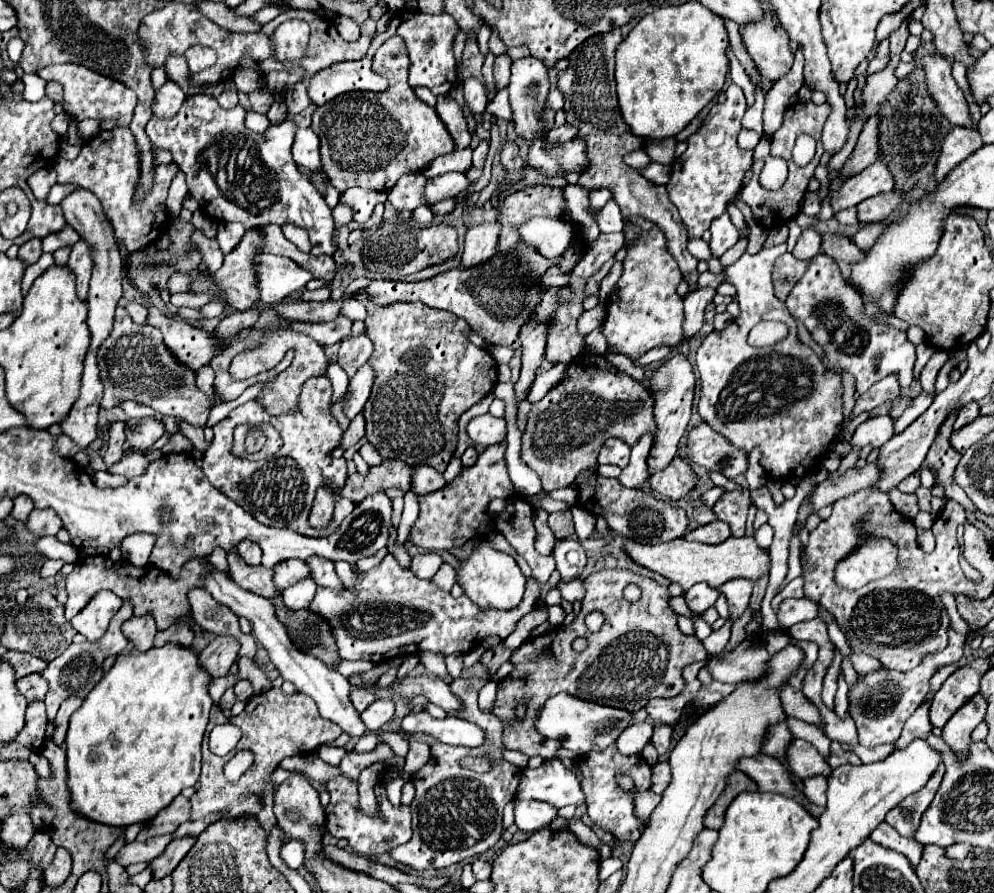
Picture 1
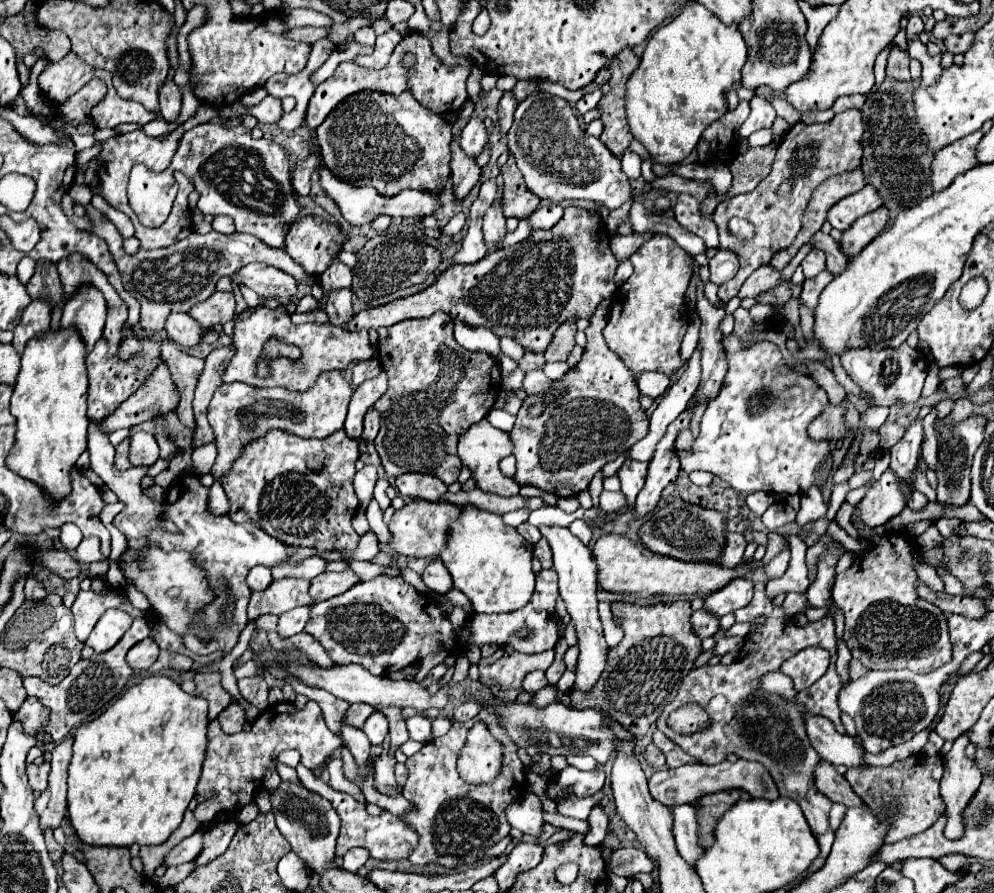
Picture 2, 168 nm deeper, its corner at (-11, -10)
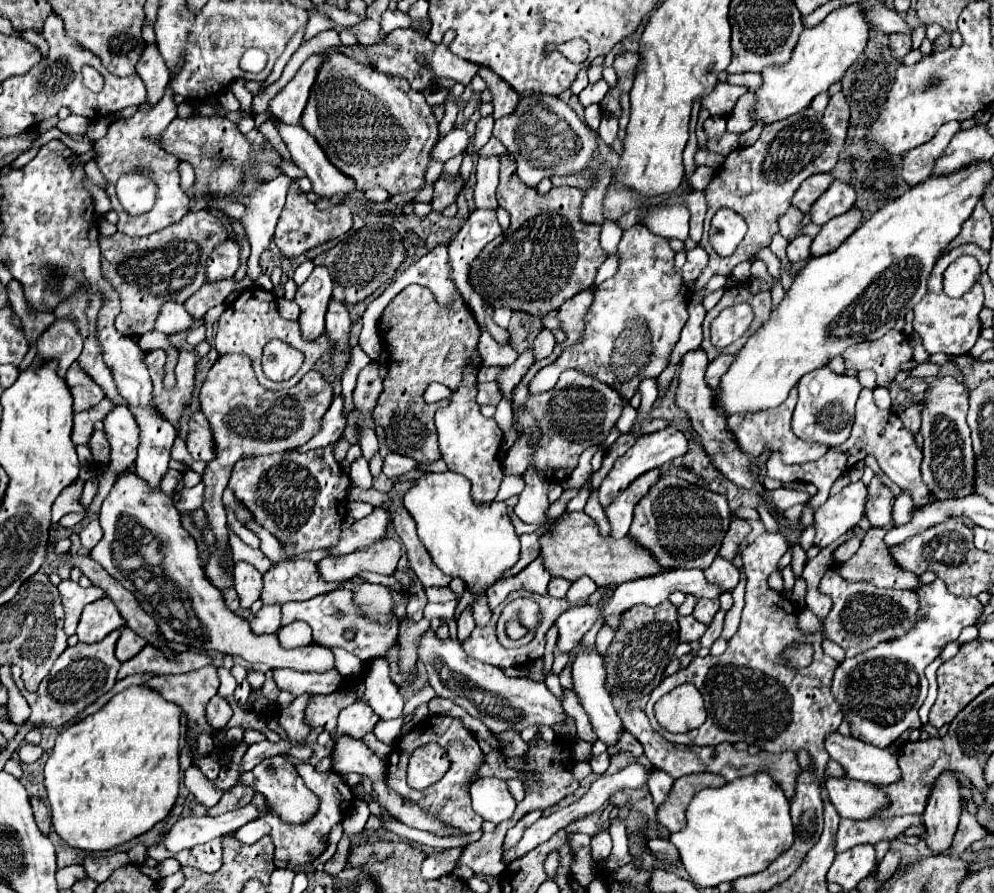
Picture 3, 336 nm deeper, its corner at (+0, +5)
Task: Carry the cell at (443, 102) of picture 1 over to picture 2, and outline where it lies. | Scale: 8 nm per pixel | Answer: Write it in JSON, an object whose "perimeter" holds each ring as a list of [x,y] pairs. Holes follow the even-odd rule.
{"perimeter":[[[458,138],[452,140],[452,160],[450,160],[450,170],[452,170],[452,186],[454,186],[454,198],[462,202],[470,190],[478,184],[480,178],[480,168],[476,166],[476,160],[468,160],[464,152],[460,152]]]}

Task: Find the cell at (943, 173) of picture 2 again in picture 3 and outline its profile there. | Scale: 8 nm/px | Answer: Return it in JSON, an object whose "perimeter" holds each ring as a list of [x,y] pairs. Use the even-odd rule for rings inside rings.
{"perimeter":[[[949,121],[935,133],[935,137],[931,141],[905,153],[903,177],[909,185],[917,185],[931,175],[937,157],[941,157],[941,153],[945,151],[945,147],[949,145],[949,141],[955,137],[955,133],[959,129],[961,129],[961,121]]]}

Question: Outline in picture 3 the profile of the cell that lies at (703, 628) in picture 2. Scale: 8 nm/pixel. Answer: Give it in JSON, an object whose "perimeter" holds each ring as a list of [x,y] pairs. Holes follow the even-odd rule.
{"perimeter":[[[679,617],[679,641],[697,641],[705,633],[705,625],[695,617]]]}

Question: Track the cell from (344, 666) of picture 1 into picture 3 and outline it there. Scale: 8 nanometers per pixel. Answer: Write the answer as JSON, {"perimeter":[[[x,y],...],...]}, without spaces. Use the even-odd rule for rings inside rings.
{"perimeter":[[[293,621],[285,627],[281,627],[277,631],[277,637],[279,637],[281,645],[287,647],[287,649],[293,649],[293,647],[299,647],[299,645],[309,645],[313,641],[309,625],[303,623],[303,621]]]}

